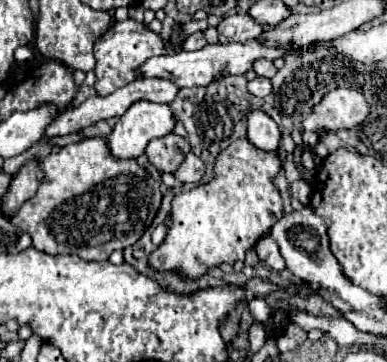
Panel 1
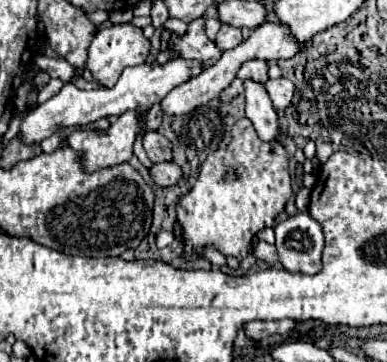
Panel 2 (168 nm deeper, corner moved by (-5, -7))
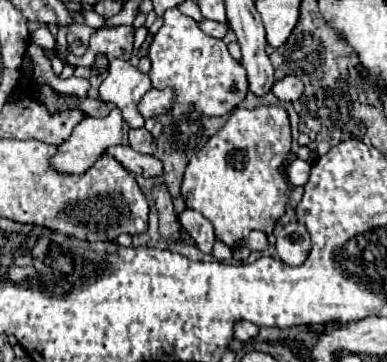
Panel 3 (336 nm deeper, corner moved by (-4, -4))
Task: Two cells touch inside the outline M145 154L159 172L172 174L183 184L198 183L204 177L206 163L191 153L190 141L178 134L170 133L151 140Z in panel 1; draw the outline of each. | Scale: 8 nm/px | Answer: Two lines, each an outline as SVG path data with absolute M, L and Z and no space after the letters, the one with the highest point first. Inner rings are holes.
M175 133L151 140L145 152L149 162L160 170L159 172L172 175L189 153L191 153L190 141Z
M189 153L173 176L180 182L183 182L183 184L187 182L198 183L202 180L202 177L204 177L205 171L206 163L202 158L199 158L198 155L193 153Z

